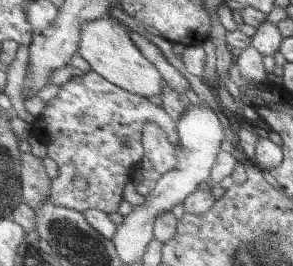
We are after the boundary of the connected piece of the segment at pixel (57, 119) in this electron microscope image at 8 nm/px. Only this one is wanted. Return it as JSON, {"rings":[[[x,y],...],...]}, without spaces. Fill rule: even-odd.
{"rings":[[[93,71],[74,77],[73,80],[59,87],[58,94],[45,103],[40,117],[46,123],[44,128],[40,128],[40,132],[46,134],[48,138],[48,156],[58,164],[59,168],[59,174],[53,179],[51,186],[50,201],[61,207],[76,209],[78,214],[88,209],[100,209],[108,214],[118,212],[125,199],[125,190],[131,182],[130,178],[146,155],[142,133],[148,123],[154,123],[162,128],[177,150],[181,146],[177,122],[174,122],[174,118],[166,112],[165,108],[154,104],[144,96],[132,94],[131,91],[116,86]],[[77,174],[85,180],[84,187],[76,186]]]}

